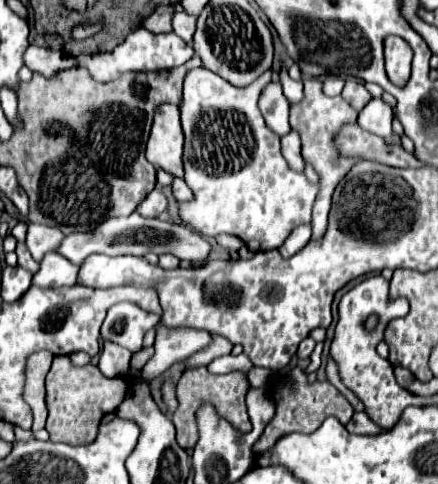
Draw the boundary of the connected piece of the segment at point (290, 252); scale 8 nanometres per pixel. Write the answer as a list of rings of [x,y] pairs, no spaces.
[[[303,225],[301,229],[295,229],[295,231],[287,237],[285,245],[281,245],[281,249],[279,249],[281,257],[283,257],[283,259],[293,257],[295,253],[299,253],[299,251],[309,243],[309,239],[311,239],[311,227],[309,227],[309,225]]]

